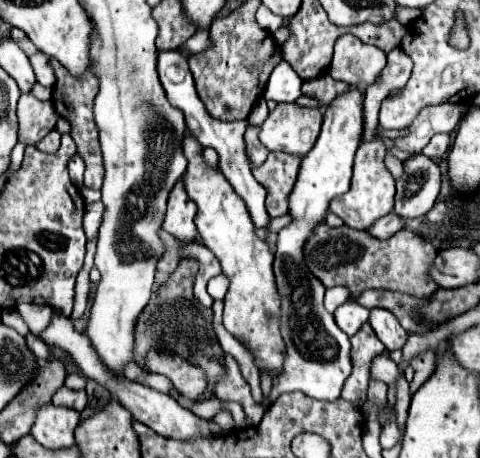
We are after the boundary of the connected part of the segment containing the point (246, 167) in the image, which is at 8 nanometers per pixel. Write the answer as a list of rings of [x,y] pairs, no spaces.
[[[158,50],[158,78],[160,78],[160,84],[162,84],[164,92],[166,92],[168,102],[174,108],[182,110],[186,126],[196,136],[196,140],[202,146],[212,146],[218,152],[218,156],[220,156],[218,166],[224,172],[224,176],[228,178],[228,182],[234,186],[236,194],[246,202],[248,212],[250,212],[250,216],[254,220],[254,226],[256,228],[266,228],[270,216],[268,216],[268,212],[264,208],[264,198],[266,198],[268,192],[266,192],[266,188],[262,184],[256,182],[256,178],[252,176],[252,170],[250,170],[250,158],[246,154],[246,142],[244,142],[244,130],[248,126],[248,120],[240,120],[240,122],[212,120],[212,116],[206,112],[202,100],[196,94],[192,72],[188,70],[188,60],[180,50]]]

